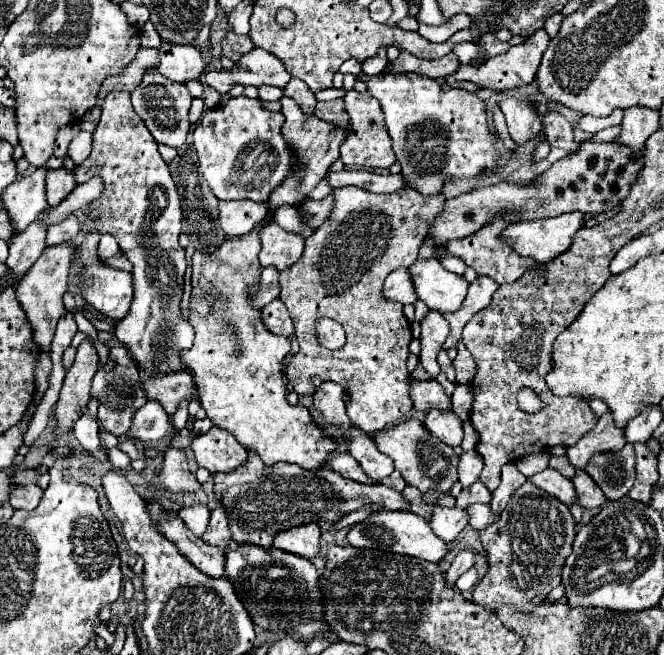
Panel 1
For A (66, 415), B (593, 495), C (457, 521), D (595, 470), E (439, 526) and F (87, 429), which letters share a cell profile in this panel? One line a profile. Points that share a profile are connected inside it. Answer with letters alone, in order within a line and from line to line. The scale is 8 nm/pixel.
A
B
C E
D
F

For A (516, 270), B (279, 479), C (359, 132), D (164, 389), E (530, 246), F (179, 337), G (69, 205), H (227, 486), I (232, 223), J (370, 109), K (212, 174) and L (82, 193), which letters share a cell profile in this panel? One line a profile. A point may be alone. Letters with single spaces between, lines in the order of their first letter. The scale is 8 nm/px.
A
B H
C J
D
E
F
G L
I
K

